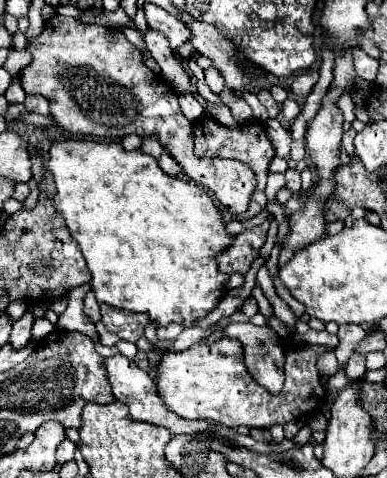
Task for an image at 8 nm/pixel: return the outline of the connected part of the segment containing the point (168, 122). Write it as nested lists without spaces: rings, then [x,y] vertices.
[[[49,19],[47,29],[43,31],[35,43],[27,49],[35,51],[33,63],[21,71],[21,87],[27,95],[43,95],[51,101],[51,117],[59,127],[67,129],[75,135],[93,135],[101,139],[123,139],[127,135],[151,137],[157,135],[159,143],[171,153],[171,157],[179,163],[183,173],[201,187],[207,187],[217,195],[217,199],[227,207],[229,213],[243,213],[249,207],[249,201],[255,193],[257,179],[255,171],[249,165],[241,165],[231,159],[197,159],[193,155],[193,123],[181,113],[177,93],[165,83],[157,81],[155,73],[143,63],[141,53],[135,45],[131,45],[119,29],[107,29],[101,25],[83,25],[77,19]]]

